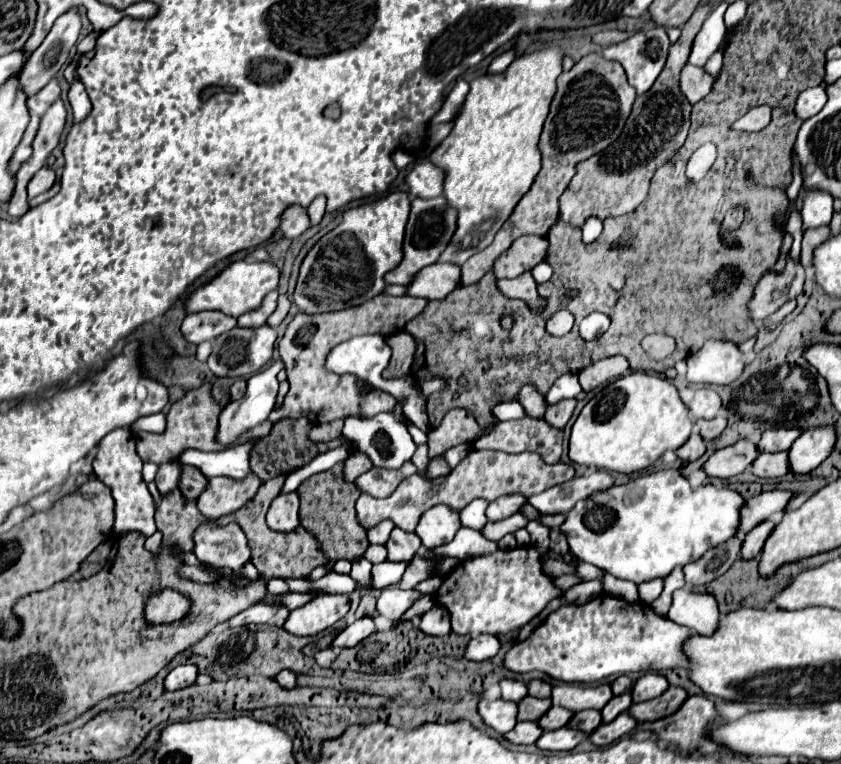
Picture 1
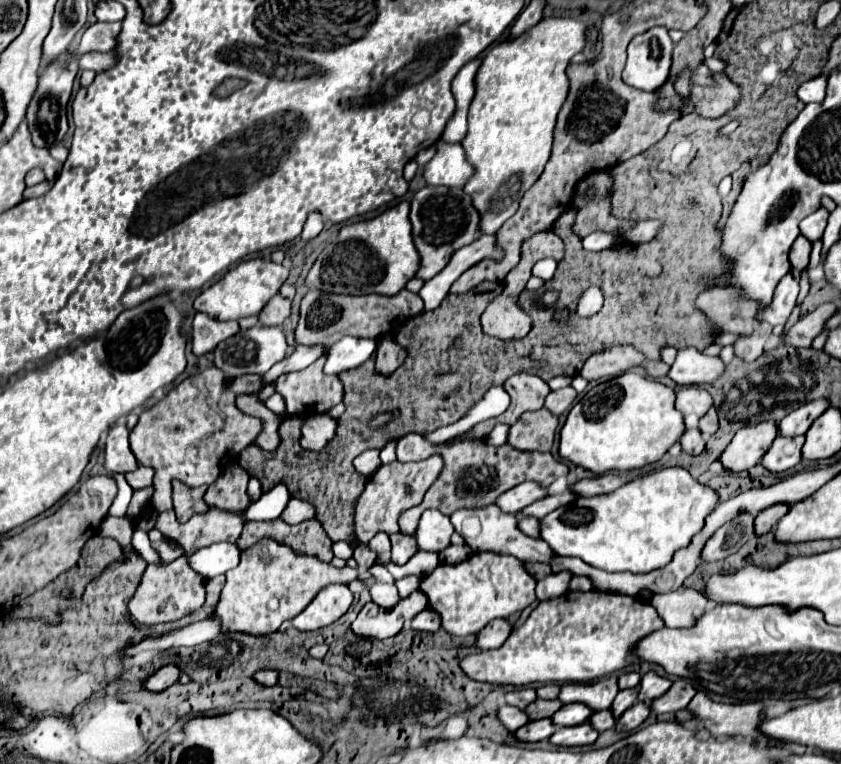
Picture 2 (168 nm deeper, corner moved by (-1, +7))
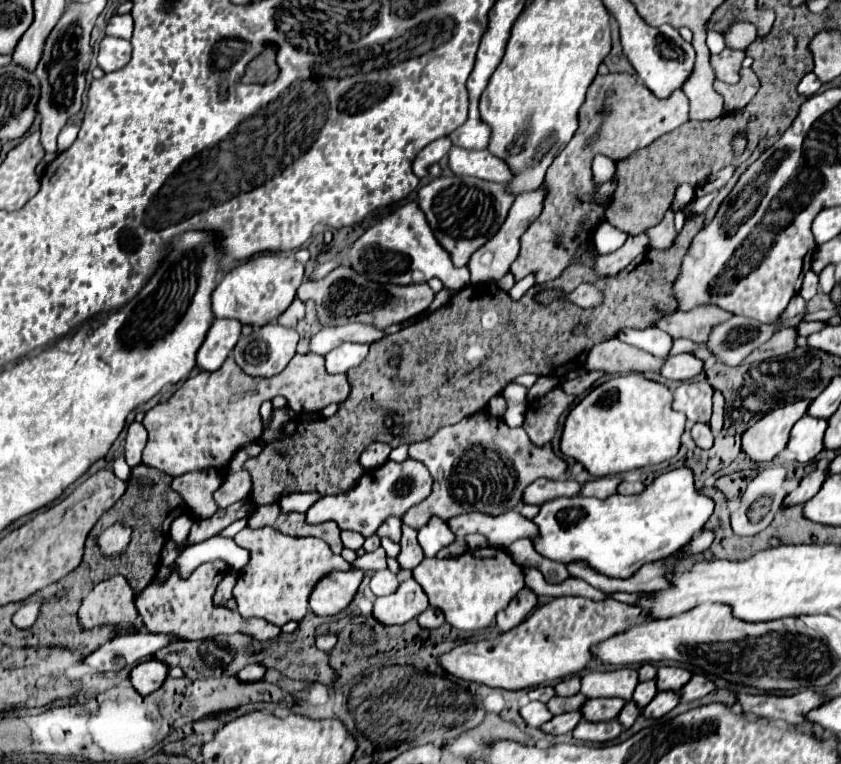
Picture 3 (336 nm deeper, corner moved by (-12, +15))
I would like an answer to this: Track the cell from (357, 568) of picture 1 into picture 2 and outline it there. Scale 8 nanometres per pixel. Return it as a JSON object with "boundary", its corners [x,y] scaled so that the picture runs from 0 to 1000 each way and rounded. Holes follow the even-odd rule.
{"boundary":[[[428,713],[428,716],[423,716],[423,721],[421,721],[421,732],[423,732],[426,742],[440,745],[440,742],[445,740],[445,734],[447,734],[447,724],[440,721],[435,713]]]}

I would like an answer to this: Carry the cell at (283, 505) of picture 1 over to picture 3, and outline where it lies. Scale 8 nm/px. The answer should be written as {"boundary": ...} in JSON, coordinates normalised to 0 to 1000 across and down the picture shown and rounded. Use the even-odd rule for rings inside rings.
{"boundary":[[[493,601],[472,606],[472,603],[460,603],[458,609],[434,616],[424,635],[415,640],[415,645],[405,648],[391,648],[377,656],[367,669],[365,669],[365,682],[367,685],[386,685],[386,682],[398,682],[403,692],[415,692],[424,695],[432,703],[441,703],[451,687],[463,677],[479,677],[484,666],[491,661],[501,658],[510,645],[512,645],[515,627],[508,616],[508,611]]]}

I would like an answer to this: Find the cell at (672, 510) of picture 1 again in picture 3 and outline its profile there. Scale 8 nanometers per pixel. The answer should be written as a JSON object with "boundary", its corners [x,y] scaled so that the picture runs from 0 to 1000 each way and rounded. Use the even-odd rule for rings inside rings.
{"boundary":[[[810,611],[781,624],[779,632],[767,637],[762,648],[731,645],[729,651],[722,653],[688,648],[688,651],[662,651],[643,658],[641,671],[634,677],[634,685],[641,690],[641,700],[634,703],[631,711],[636,721],[648,732],[672,737],[672,740],[691,734],[715,753],[746,758],[765,737],[791,732],[805,719],[810,719],[812,713],[817,713],[834,695],[838,682],[845,677],[845,671],[848,671],[848,656],[843,651],[836,651],[831,643],[826,643],[822,614]]]}

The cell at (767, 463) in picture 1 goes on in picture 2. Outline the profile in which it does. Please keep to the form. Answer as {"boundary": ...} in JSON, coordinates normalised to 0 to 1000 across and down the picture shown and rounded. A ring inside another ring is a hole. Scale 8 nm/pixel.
{"boundary":[[[923,572],[918,585],[906,598],[906,611],[911,611],[918,619],[930,619],[935,614],[942,614],[951,603],[951,588],[954,588],[956,572]]]}

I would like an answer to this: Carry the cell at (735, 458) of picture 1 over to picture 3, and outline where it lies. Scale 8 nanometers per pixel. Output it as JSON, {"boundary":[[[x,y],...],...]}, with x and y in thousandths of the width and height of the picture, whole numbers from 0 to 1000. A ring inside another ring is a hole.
{"boundary":[[[962,525],[926,530],[883,567],[883,590],[895,603],[917,603],[936,585],[943,556],[960,541]]]}

